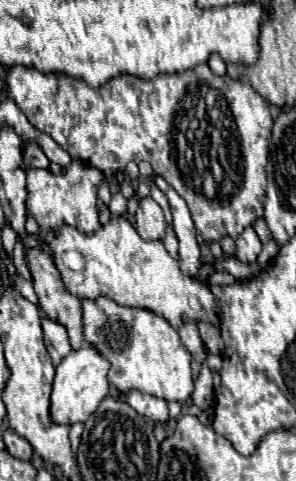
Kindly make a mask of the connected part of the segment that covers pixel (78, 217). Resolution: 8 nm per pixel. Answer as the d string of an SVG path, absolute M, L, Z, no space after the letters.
M71 159L59 175L53 175L49 169L27 169L27 209L43 233L63 223L77 227L81 233L93 233L101 227L97 209L97 187L101 181L103 173L91 165L85 165L81 159Z

